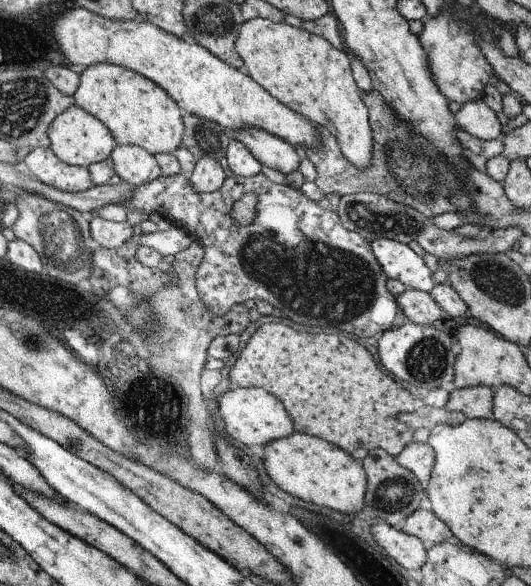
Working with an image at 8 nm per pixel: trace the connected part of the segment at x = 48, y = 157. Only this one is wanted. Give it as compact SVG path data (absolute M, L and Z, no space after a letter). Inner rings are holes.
M37 147L34 148L30 153L23 159L28 167L28 171L32 175L36 175L38 181L43 184L55 187L56 189L64 192L84 192L86 189L92 188L92 181L90 179L91 173L88 173L86 167L71 166L63 161L51 150L49 147Z

